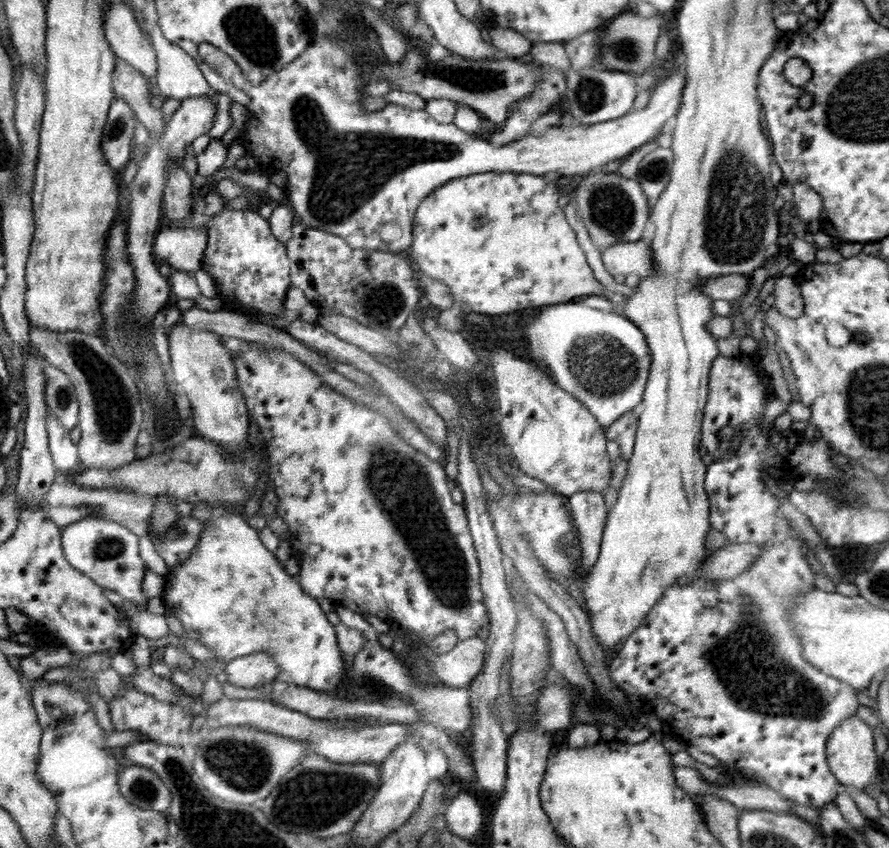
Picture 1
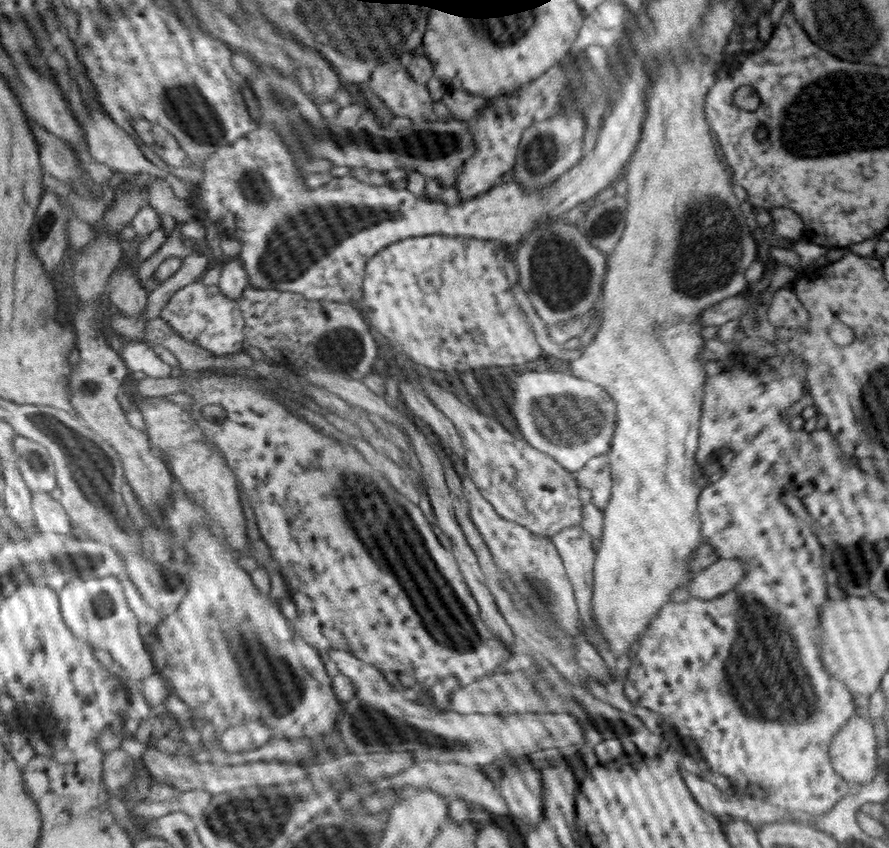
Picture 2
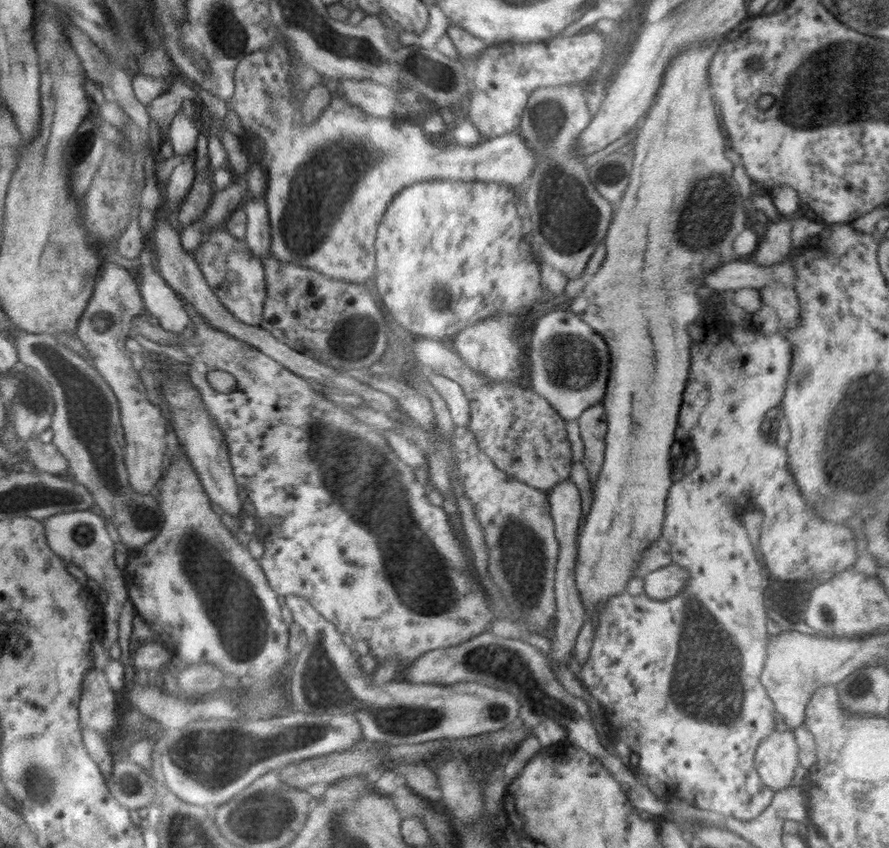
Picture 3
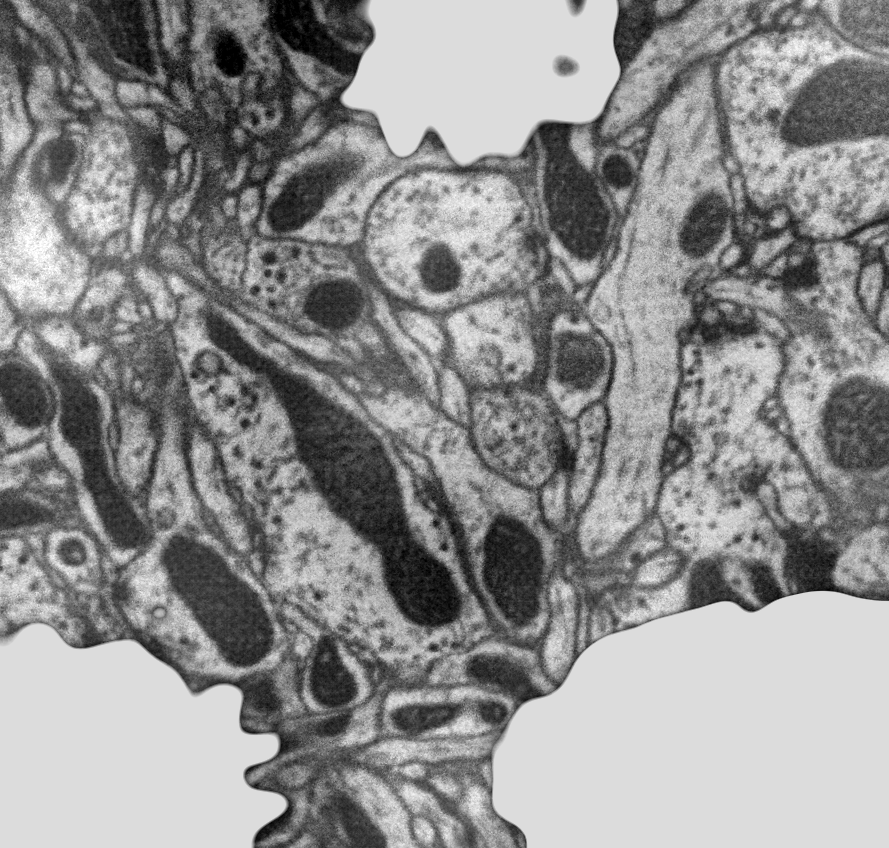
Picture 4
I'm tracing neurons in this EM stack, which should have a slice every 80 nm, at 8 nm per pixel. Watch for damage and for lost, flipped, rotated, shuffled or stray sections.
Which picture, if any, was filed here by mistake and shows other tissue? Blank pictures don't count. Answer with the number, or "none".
none

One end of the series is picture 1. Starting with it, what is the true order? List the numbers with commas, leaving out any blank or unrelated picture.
1, 2, 3, 4

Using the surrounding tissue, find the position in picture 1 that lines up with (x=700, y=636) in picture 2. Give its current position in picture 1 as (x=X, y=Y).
(x=692, y=619)

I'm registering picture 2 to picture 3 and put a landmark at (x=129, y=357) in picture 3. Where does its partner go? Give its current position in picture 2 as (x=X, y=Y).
(x=119, y=413)

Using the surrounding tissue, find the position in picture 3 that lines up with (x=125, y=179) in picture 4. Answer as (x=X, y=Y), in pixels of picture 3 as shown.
(x=134, y=179)

